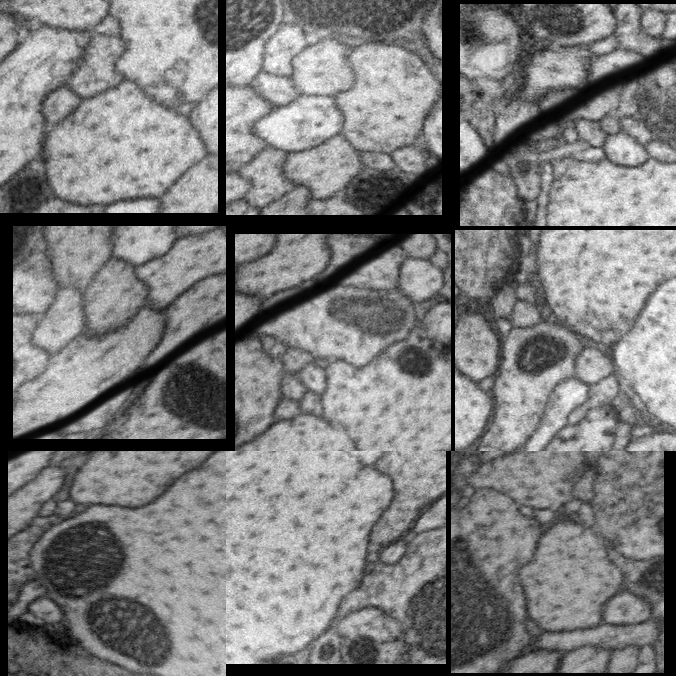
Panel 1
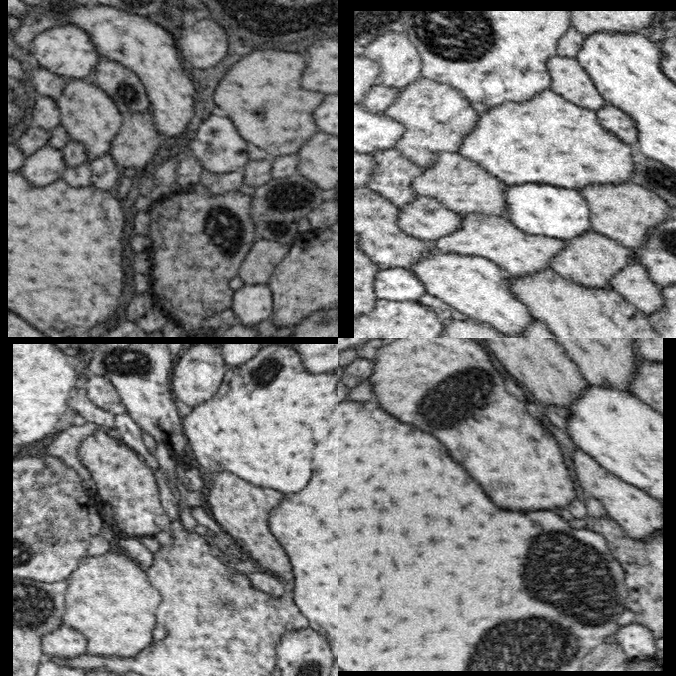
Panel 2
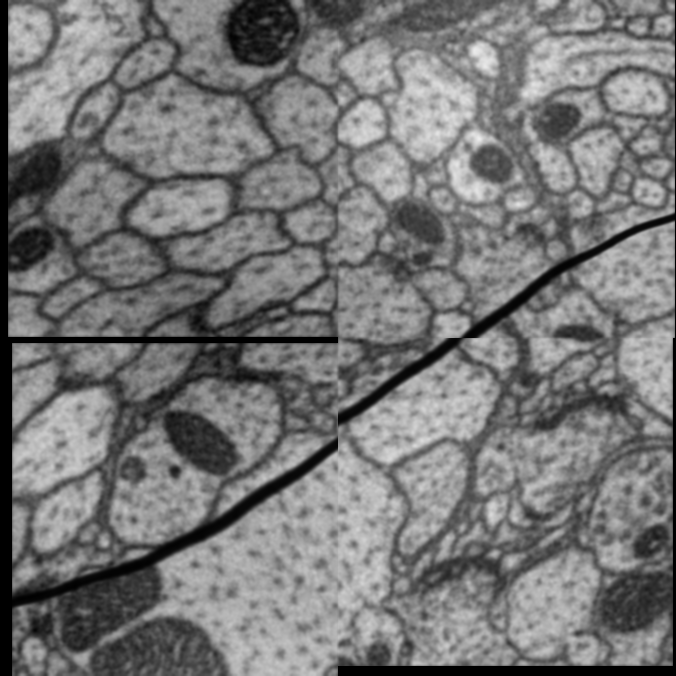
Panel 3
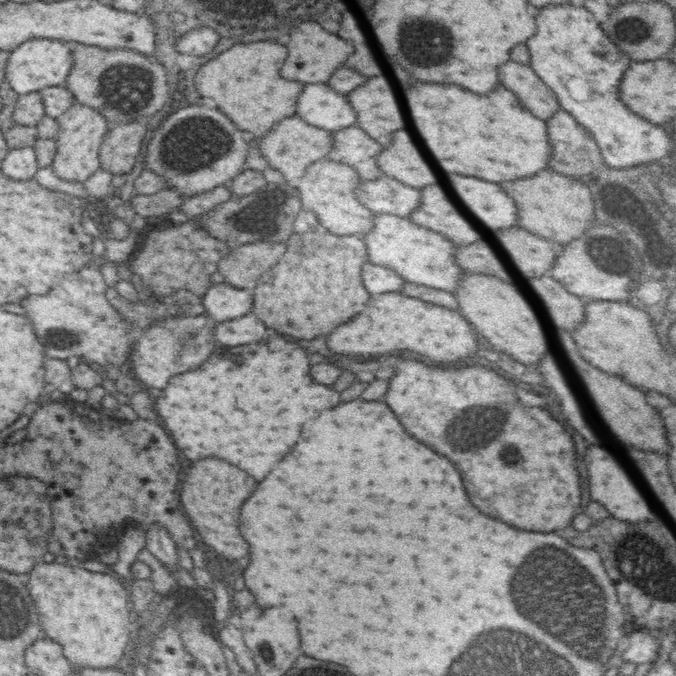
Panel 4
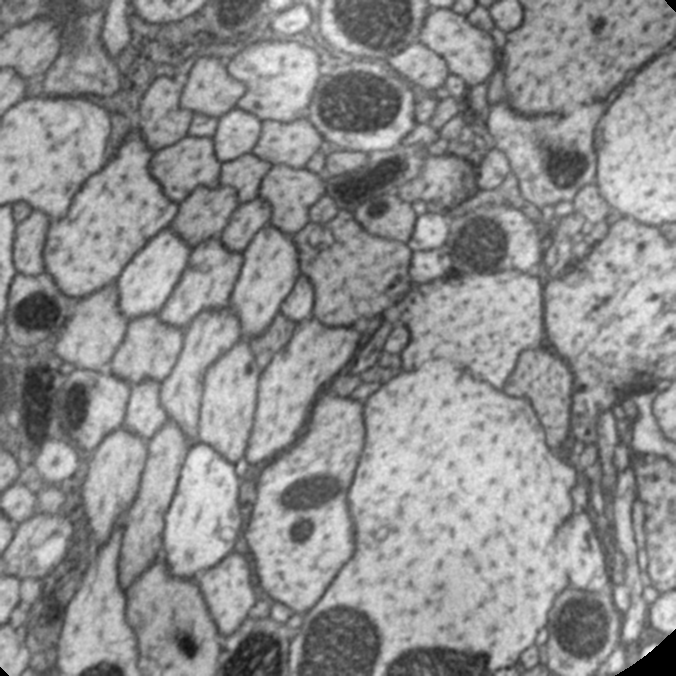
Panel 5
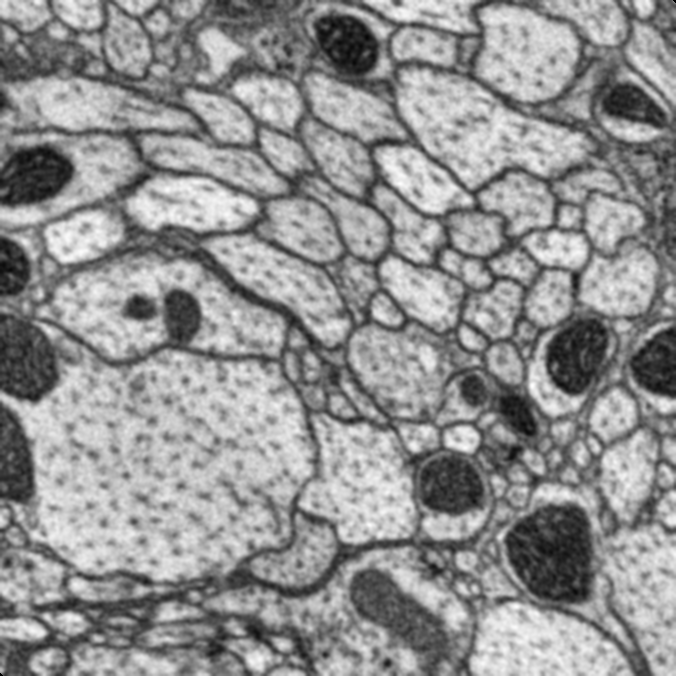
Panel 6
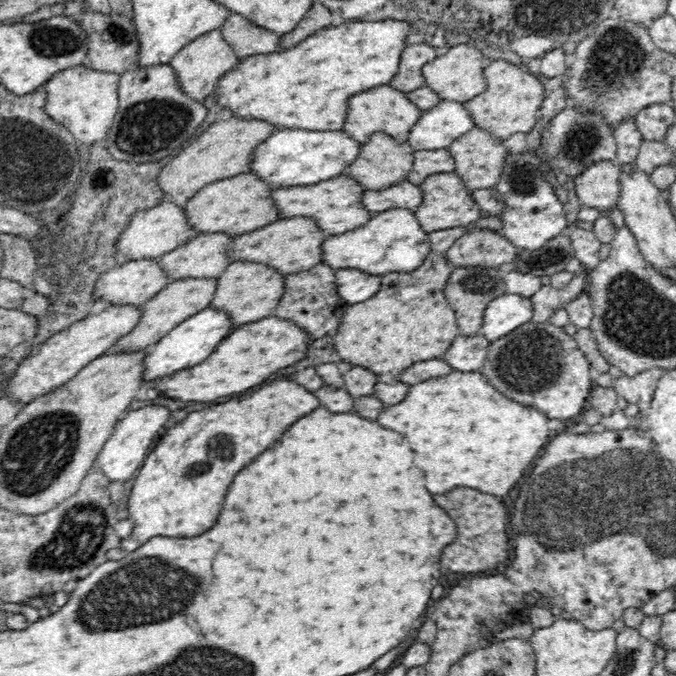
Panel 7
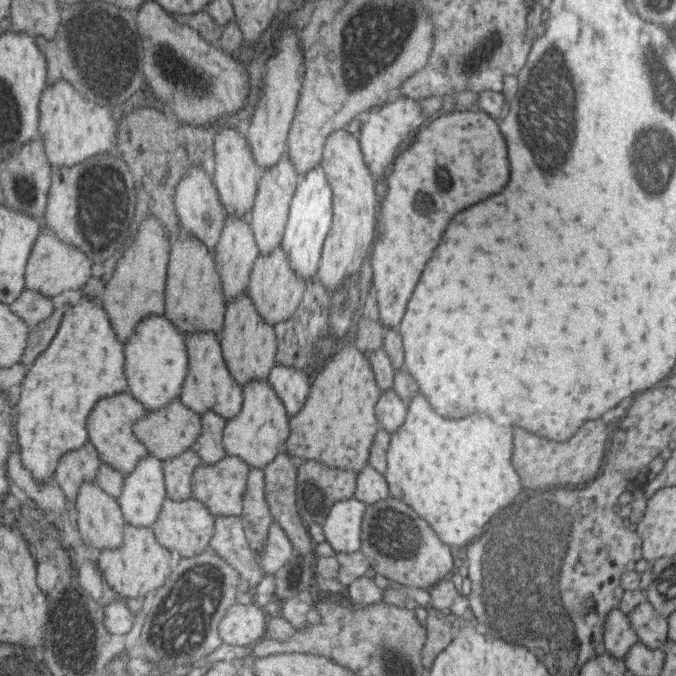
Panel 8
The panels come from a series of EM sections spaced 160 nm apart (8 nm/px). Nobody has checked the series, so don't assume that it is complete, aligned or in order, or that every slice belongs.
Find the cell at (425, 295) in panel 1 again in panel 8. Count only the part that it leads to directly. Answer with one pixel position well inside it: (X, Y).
(342, 528)

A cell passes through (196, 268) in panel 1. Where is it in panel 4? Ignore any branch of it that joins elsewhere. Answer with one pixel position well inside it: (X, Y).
(443, 207)

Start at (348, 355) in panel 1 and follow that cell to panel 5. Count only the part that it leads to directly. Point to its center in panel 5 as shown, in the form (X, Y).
(290, 382)

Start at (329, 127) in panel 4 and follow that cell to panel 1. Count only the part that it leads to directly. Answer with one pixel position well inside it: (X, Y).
(306, 123)

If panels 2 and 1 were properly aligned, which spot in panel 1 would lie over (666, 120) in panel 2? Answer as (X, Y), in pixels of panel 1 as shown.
(32, 108)

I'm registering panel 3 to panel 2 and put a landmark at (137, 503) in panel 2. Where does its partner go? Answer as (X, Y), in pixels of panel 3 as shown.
(539, 476)

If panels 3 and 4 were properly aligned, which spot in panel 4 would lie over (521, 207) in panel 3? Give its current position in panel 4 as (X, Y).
(168, 178)

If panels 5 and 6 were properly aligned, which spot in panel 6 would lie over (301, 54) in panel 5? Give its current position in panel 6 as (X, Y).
(632, 289)

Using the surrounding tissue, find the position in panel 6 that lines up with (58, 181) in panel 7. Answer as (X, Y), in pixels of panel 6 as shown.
(267, 9)

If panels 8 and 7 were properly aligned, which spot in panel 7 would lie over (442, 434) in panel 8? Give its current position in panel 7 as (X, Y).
(437, 439)

